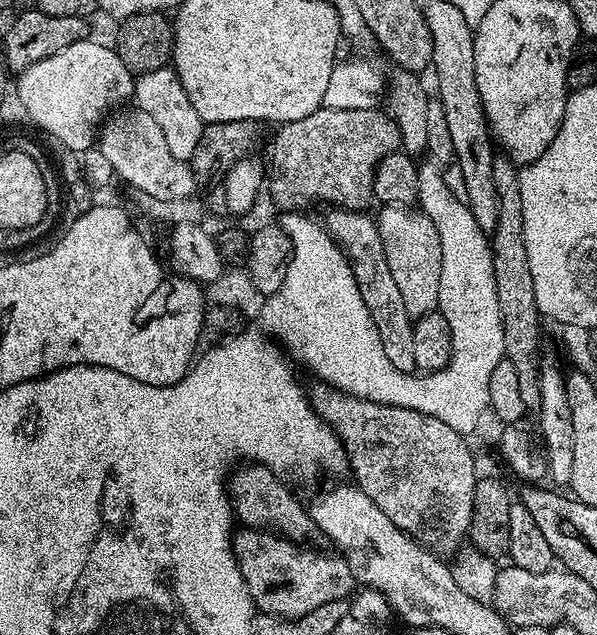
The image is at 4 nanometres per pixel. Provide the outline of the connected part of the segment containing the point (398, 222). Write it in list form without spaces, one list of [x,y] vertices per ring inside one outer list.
[[[390,204],[379,210],[380,216],[375,217],[375,222],[382,238],[382,250],[386,250],[386,266],[390,266],[390,275],[406,301],[406,310],[413,318],[437,311],[442,273],[442,245],[437,227],[416,206]]]

